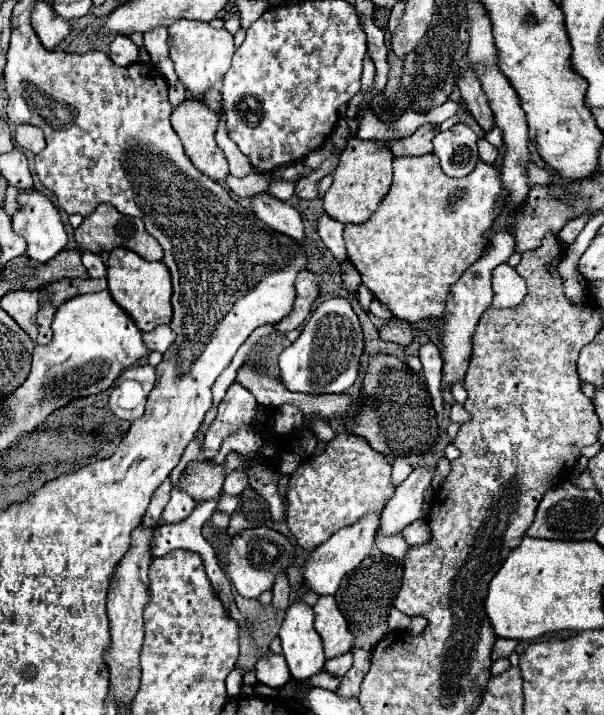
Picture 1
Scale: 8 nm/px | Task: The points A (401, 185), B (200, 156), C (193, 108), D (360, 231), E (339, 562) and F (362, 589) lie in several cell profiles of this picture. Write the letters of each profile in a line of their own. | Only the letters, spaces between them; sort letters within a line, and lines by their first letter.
A D
B C
E
F

